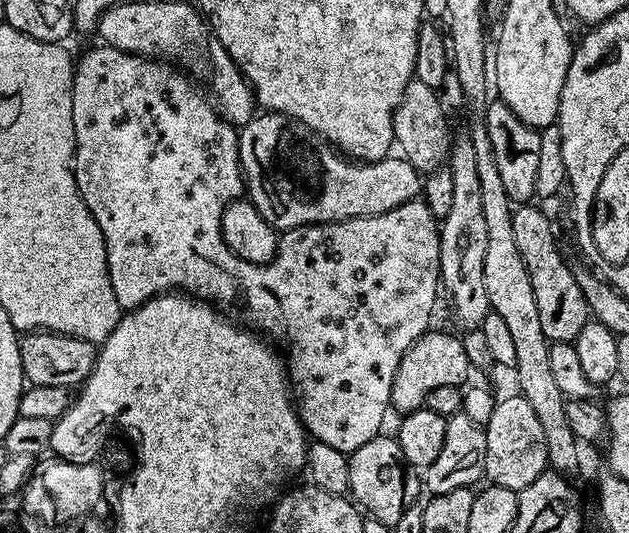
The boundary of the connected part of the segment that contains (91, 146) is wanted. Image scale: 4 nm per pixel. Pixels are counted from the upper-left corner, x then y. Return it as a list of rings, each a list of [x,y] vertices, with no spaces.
[[[105,45],[97,46],[84,52],[82,60],[79,58],[74,68],[74,180],[84,205],[89,209],[96,225],[100,225],[100,233],[106,242],[108,273],[112,281],[112,293],[116,293],[119,308],[140,307],[163,293],[185,293],[216,305],[219,311],[229,313],[239,324],[249,325],[271,340],[286,339],[284,355],[288,360],[288,378],[296,396],[296,410],[299,419],[302,420],[302,426],[317,442],[332,445],[332,449],[349,453],[360,449],[360,445],[368,445],[368,441],[375,439],[383,430],[382,422],[386,419],[386,411],[391,410],[392,381],[396,377],[396,369],[404,353],[408,353],[412,344],[432,327],[430,318],[434,315],[434,302],[438,299],[438,291],[440,295],[439,220],[435,219],[426,202],[416,198],[388,213],[346,219],[344,222],[297,226],[296,229],[281,232],[277,253],[271,262],[256,264],[244,261],[238,254],[232,253],[232,249],[228,249],[228,245],[222,239],[224,209],[231,201],[241,198],[245,192],[245,179],[239,165],[238,131],[227,123],[205,98],[202,100],[194,92],[193,85],[178,72],[181,70],[177,66],[157,57],[133,55]]]

